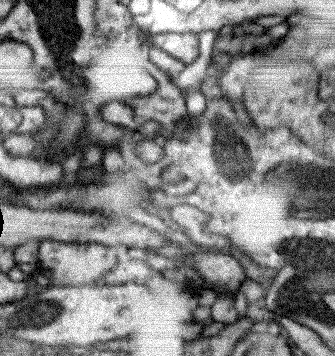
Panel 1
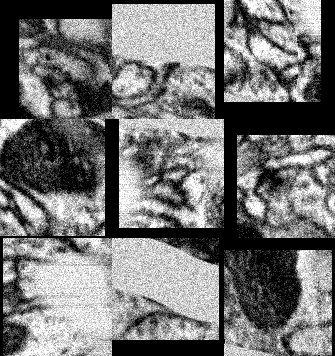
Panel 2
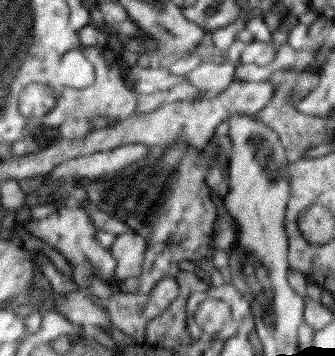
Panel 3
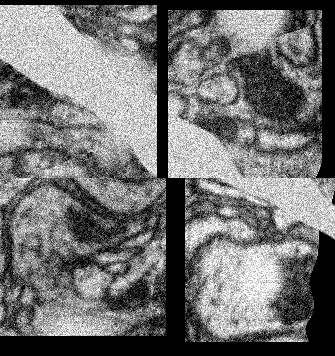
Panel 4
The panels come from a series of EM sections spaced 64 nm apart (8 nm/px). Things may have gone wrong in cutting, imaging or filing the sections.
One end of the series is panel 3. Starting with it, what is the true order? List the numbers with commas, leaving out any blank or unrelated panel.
3, 4, 2, 1

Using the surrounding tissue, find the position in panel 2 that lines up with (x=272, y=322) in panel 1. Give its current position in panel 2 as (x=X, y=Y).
(x=0, y=192)

